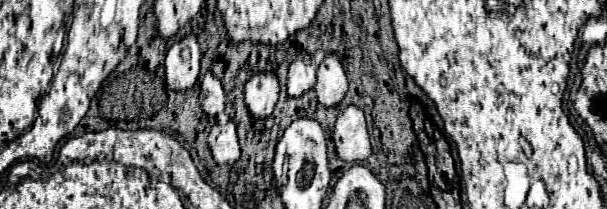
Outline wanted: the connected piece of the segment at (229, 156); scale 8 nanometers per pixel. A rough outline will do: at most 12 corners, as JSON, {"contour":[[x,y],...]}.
{"contour":[[220,119],[208,135],[218,165],[240,159],[234,121]]}

